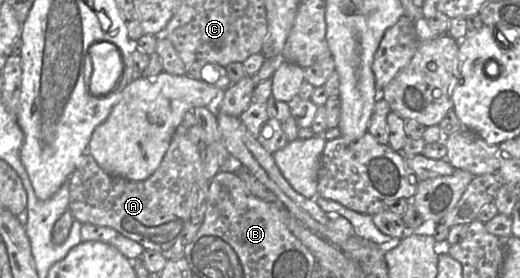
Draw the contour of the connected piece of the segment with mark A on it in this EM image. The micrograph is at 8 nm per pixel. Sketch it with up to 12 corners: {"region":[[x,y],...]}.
{"region":[[183,124],[146,180],[109,175],[89,152],[68,209],[183,258],[210,182]]}

